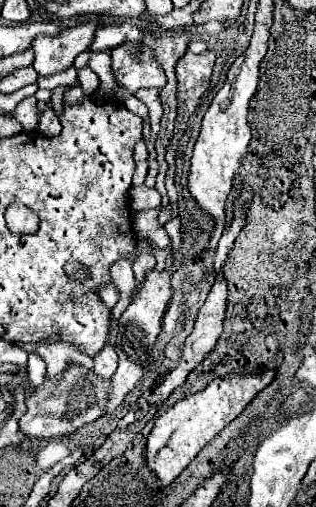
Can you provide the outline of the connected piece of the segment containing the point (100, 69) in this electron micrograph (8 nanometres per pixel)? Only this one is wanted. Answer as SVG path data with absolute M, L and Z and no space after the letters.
M105 50L105 52L83 52L75 58L73 66L79 70L79 68L85 68L89 66L101 80L103 88L99 88L101 94L111 94L115 92L117 88L117 82L115 82L115 76L111 74L111 50Z

